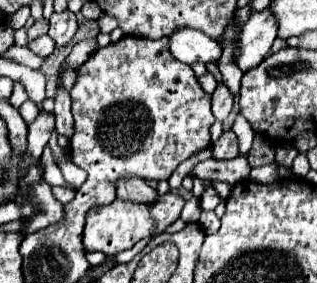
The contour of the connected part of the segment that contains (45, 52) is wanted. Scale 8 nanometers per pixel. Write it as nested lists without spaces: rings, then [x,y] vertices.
[[[42,35],[42,37],[34,39],[34,41],[30,41],[28,49],[34,51],[36,55],[40,55],[40,57],[48,57],[54,51],[54,43],[52,43],[52,39],[48,35]]]

